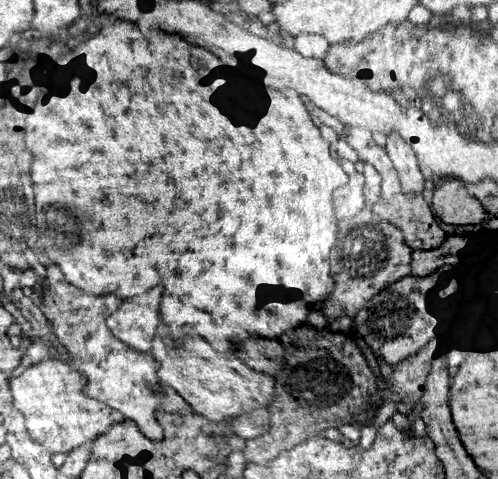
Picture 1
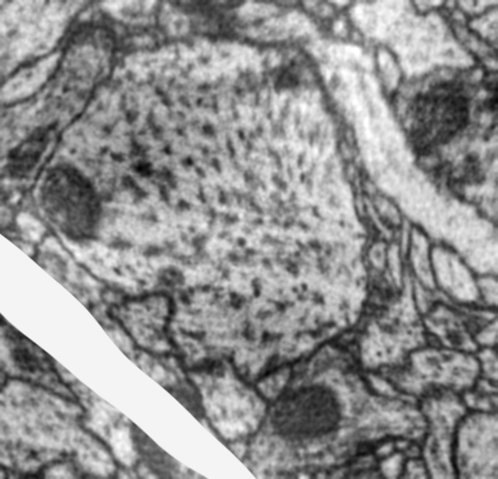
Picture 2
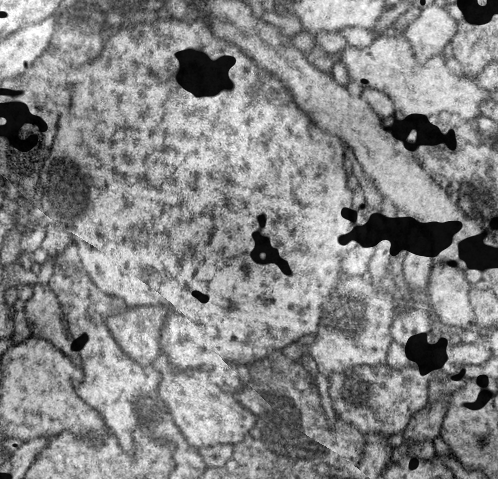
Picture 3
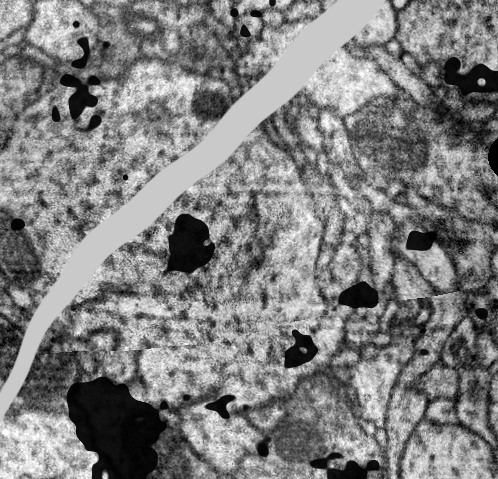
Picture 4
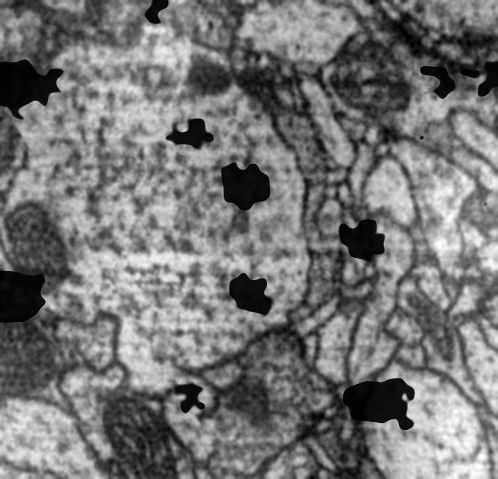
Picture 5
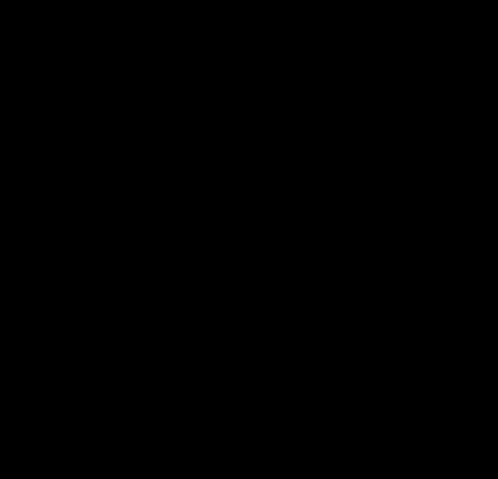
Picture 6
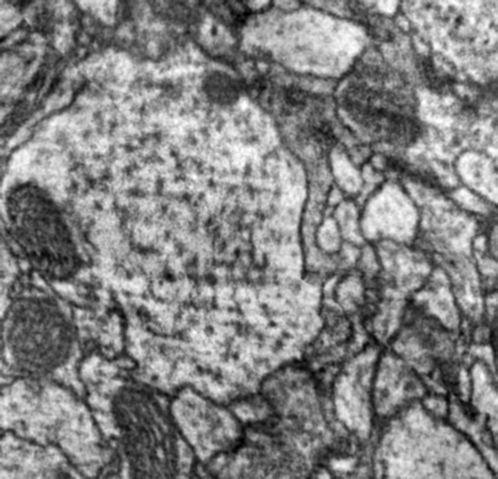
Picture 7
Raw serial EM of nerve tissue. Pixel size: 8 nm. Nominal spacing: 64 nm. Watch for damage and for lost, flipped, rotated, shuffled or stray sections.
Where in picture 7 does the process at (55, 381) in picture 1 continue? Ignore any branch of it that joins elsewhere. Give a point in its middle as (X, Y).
(52, 415)

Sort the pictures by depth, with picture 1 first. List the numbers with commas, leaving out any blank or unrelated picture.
1, 3, 2, 4, 5, 7

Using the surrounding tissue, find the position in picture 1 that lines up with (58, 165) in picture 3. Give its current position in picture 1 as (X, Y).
(46, 210)

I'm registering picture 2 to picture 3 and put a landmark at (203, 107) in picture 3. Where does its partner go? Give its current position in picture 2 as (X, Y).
(214, 118)

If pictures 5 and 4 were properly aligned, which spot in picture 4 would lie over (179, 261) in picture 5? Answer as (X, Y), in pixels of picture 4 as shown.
(199, 311)

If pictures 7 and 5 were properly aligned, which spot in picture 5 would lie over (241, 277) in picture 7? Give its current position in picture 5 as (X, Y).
(228, 247)

